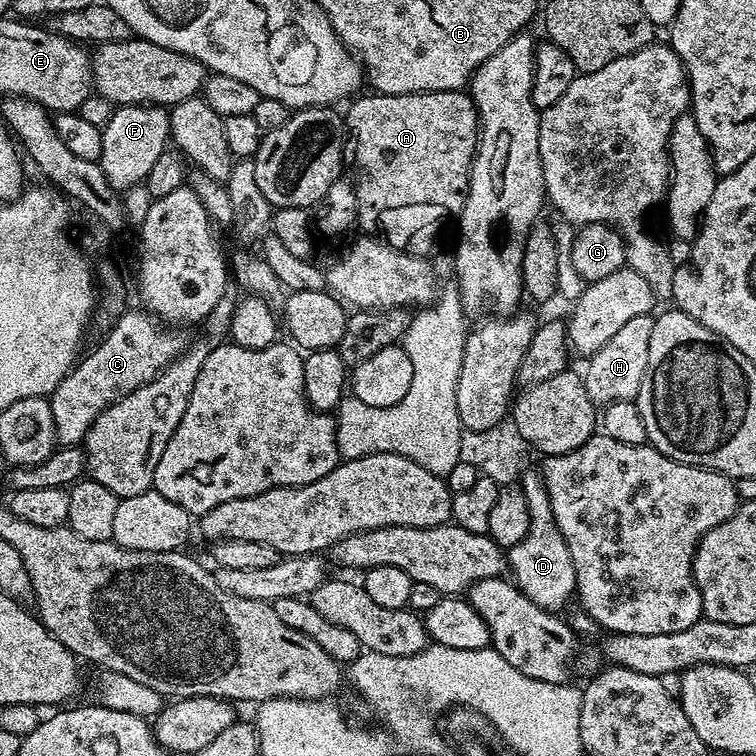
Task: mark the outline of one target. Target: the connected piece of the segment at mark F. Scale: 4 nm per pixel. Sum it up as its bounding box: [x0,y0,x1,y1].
[99,104,169,194]

